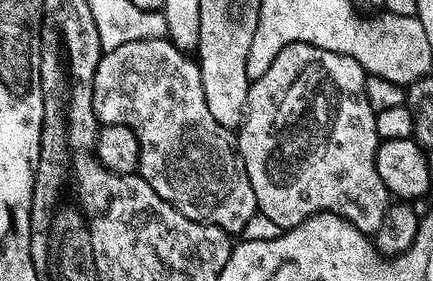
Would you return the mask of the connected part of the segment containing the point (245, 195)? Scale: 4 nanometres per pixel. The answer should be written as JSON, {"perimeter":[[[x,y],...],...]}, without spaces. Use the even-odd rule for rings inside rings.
{"perimeter":[[[167,38],[126,42],[104,52],[94,74],[92,105],[101,125],[121,124],[134,130],[140,143],[139,175],[186,218],[213,220],[226,228],[247,229],[251,225],[252,215],[255,217],[258,209],[244,159],[240,156],[240,145],[233,129],[214,122],[214,114],[210,114],[210,106],[206,106],[200,65],[191,55],[181,52]]]}

